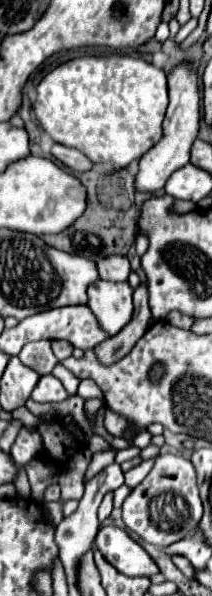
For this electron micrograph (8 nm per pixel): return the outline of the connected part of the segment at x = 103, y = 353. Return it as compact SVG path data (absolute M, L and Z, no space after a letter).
M141 284L135 294L135 312L133 312L133 320L113 338L107 338L105 342L101 342L93 352L97 356L97 360L101 360L101 364L111 366L115 364L119 358L125 358L127 352L131 352L131 348L135 346L135 342L145 334L149 320L151 320L151 310L147 304L147 286Z

